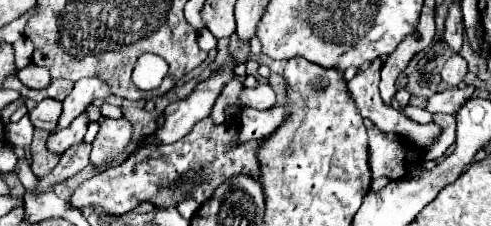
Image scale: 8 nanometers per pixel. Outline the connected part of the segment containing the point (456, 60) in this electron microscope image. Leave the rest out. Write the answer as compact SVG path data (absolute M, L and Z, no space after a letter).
M460 54L450 56L442 68L442 80L448 86L458 86L466 78L466 74L468 74L468 62Z

